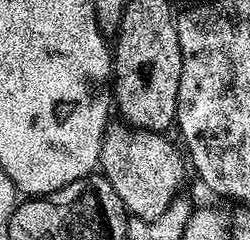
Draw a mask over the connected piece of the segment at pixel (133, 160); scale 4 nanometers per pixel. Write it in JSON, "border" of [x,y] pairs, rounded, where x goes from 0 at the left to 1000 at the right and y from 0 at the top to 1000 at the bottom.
{"border":[[[440,513],[420,529],[420,558],[404,583],[396,704],[436,750],[444,779],[460,779],[460,813],[476,813],[500,883],[520,908],[556,921],[636,913],[636,896],[652,896],[652,879],[668,879],[668,863],[684,863],[696,821],[728,800],[724,767],[740,754],[748,679],[728,633],[716,621],[708,629],[668,575],[672,567],[640,554],[608,554],[584,538],[536,538],[496,513]]]}

